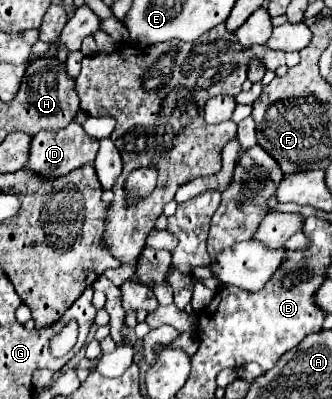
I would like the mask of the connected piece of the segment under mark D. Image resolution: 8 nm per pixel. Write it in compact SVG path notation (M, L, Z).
M70 123L66 129L56 131L56 133L48 133L48 131L40 131L32 137L30 141L30 153L28 153L28 161L26 161L26 169L30 169L32 173L40 175L42 179L56 179L62 177L78 167L84 167L88 163L94 163L96 153L98 153L98 139L88 137L88 133L78 125L78 123Z

